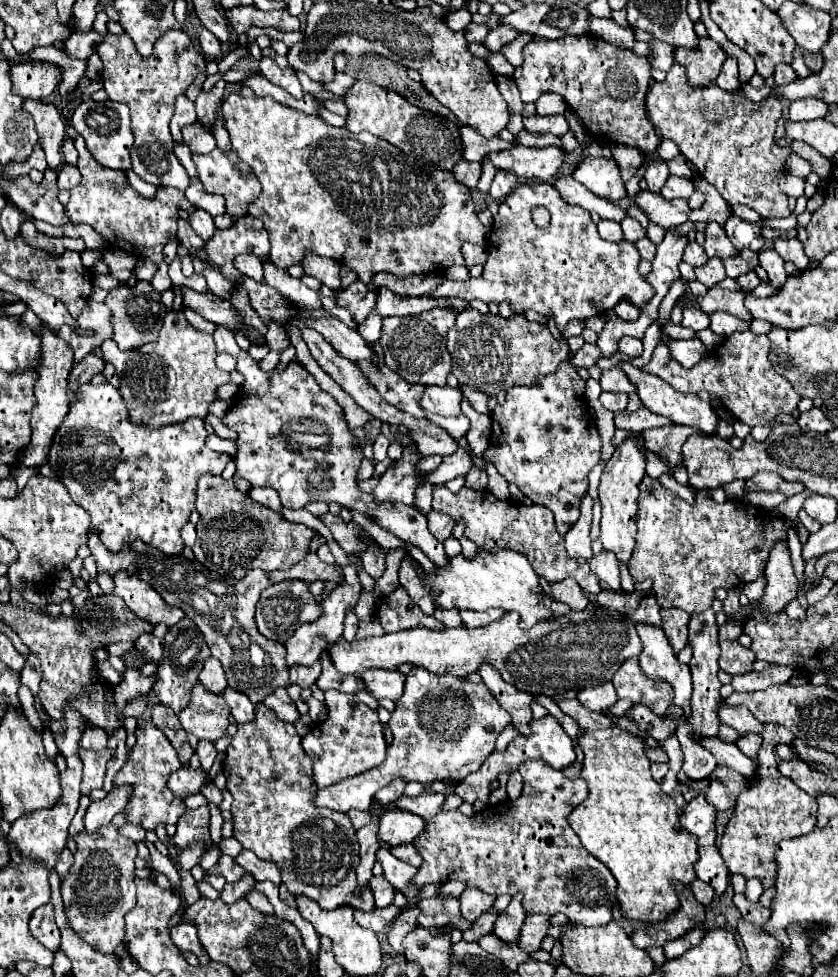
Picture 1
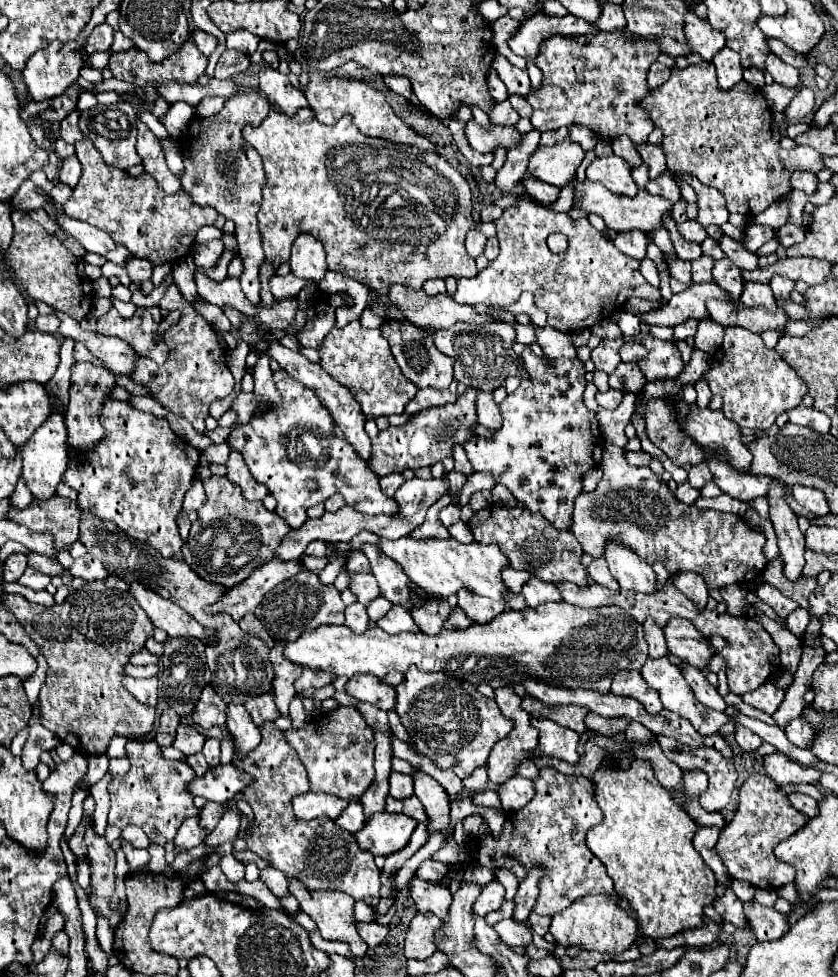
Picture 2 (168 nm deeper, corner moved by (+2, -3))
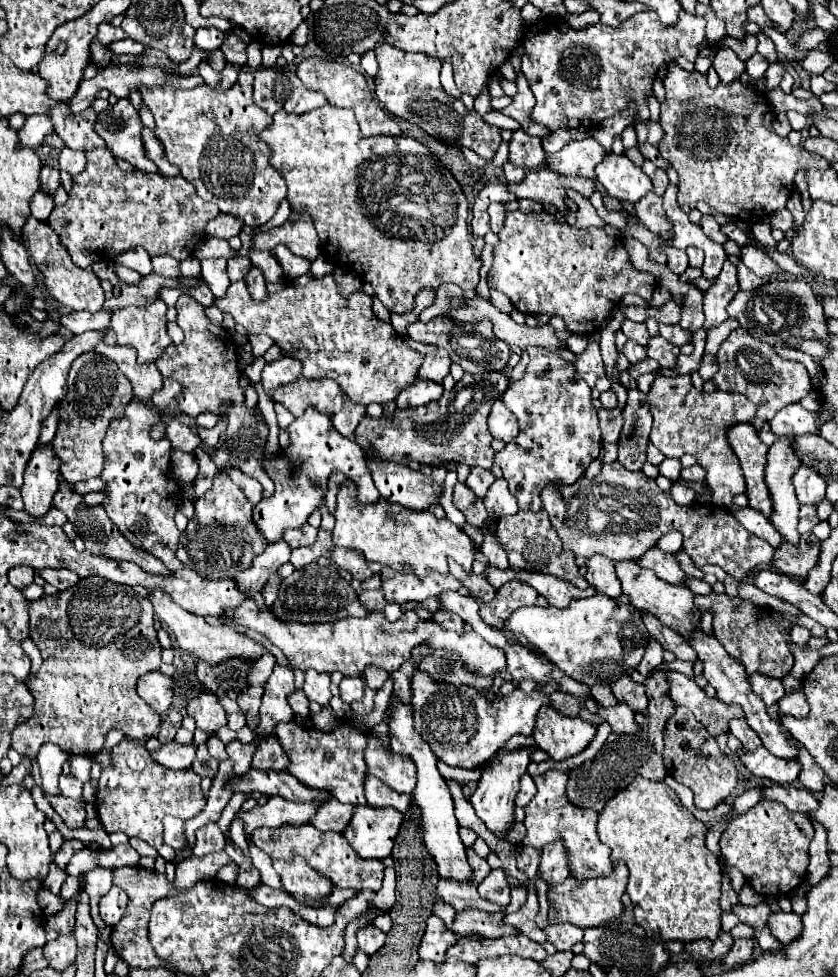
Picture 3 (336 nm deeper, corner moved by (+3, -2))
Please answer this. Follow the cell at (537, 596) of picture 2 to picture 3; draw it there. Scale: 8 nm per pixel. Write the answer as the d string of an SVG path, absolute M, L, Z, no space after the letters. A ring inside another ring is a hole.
M511 580L503 584L497 590L497 596L481 606L481 618L493 626L493 628L503 628L503 622L521 606L547 606L549 602L529 584Z

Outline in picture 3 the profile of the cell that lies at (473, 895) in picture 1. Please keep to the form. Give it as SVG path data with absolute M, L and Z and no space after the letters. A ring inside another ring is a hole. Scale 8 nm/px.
M501 868L491 870L491 874L477 886L477 892L481 898L505 906L509 904L509 886L505 882L505 872Z

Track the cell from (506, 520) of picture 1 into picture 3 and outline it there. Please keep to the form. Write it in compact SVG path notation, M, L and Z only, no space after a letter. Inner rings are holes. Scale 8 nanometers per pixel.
M519 510L513 516L503 516L503 518L495 520L493 534L495 534L497 542L507 550L509 564L513 568L551 574L551 576L567 580L567 582L571 582L571 584L575 584L579 588L587 588L589 586L585 580L581 580L573 552L563 548L563 542L557 536L555 528L549 524L549 516L545 516L545 510L541 514L539 512L533 514L533 512Z

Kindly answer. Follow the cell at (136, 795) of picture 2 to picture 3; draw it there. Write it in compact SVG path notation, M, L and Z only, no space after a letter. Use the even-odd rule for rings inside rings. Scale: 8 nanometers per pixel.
M121 740L113 750L113 766L103 768L97 788L97 814L107 832L125 832L137 836L149 846L159 850L163 846L163 818L167 814L181 820L197 816L205 808L205 796L201 792L201 776L189 770L169 770L157 764L149 750L133 740Z

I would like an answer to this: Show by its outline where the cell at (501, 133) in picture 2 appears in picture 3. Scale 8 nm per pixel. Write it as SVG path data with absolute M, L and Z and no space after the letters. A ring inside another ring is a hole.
M379 44L375 48L379 74L375 78L375 94L383 102L383 106L403 120L409 120L423 128L433 138L449 144L449 146L467 146L475 154L485 160L491 160L501 144L501 128L487 124L475 110L467 110L465 104L453 96L449 96L441 82L439 70L441 62L433 60L427 54L409 54L401 52L389 44Z

